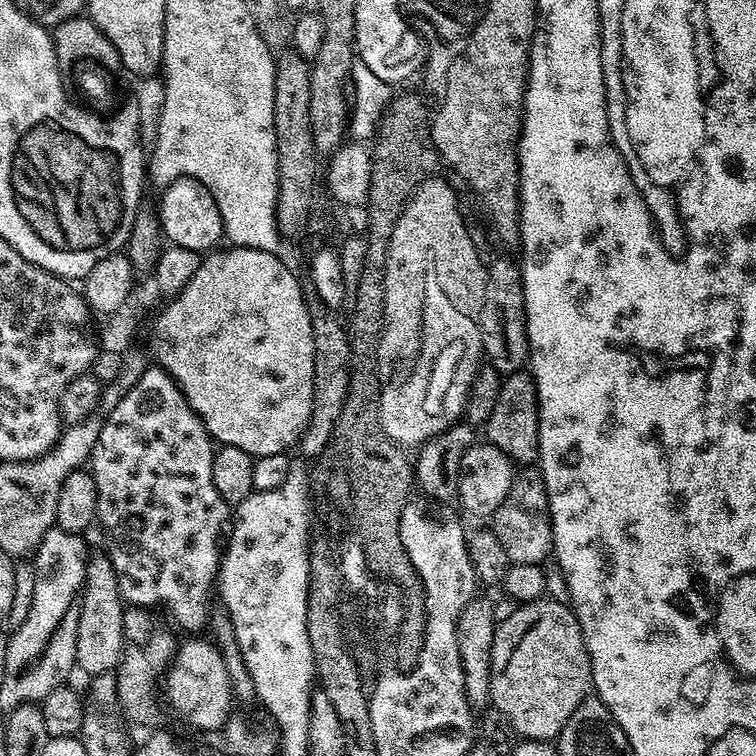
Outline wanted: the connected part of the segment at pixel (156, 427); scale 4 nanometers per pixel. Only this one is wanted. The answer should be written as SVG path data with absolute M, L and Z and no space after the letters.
M159 366L148 367L142 374L142 378L138 378L137 384L131 388L130 394L126 394L126 398L122 398L122 402L118 402L118 406L114 406L114 410L108 415L107 422L102 426L102 434L98 434L98 442L92 451L90 471L98 490L96 519L99 527L104 527L104 536L108 539L106 554L111 558L114 570L120 577L120 594L124 598L125 605L149 610L165 608L169 616L167 619L181 633L183 633L182 631L186 632L184 634L203 633L209 627L210 613L213 611L213 609L211 610L212 596L214 600L214 585L220 574L222 537L225 535L226 525L230 520L230 506L218 494L218 486L214 486L214 441L212 436L206 430L202 418L198 418L198 414L194 414L194 410L186 402L182 390L174 382L174 378L169 372Z

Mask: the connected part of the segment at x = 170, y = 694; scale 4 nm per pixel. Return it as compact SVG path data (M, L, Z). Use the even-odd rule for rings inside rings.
M192 636L177 647L162 681L162 692L167 705L169 702L171 708L186 723L198 730L219 731L231 715L234 697L220 649L213 641L206 641L204 638Z

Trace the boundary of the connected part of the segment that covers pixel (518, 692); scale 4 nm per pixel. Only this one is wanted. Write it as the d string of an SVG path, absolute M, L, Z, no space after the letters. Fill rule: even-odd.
M541 598L519 605L506 621L497 623L494 646L490 650L490 701L506 718L509 729L525 740L555 741L560 735L566 718L593 691L592 667L582 638L576 613L562 600Z

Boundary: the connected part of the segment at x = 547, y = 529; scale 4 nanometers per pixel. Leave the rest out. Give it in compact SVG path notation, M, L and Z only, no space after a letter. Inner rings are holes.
M524 466L513 475L510 494L502 498L502 506L490 518L490 527L506 549L509 564L543 565L553 555L552 519L548 513L546 482L539 467Z

